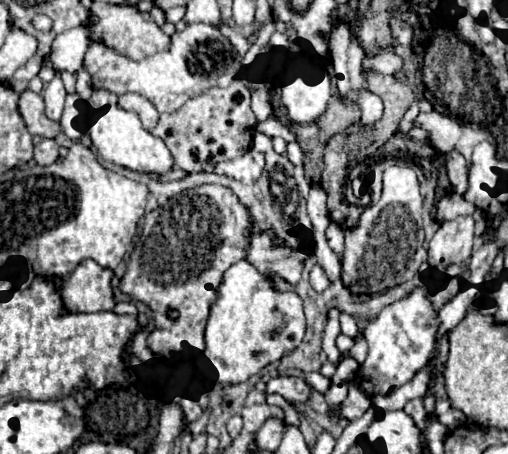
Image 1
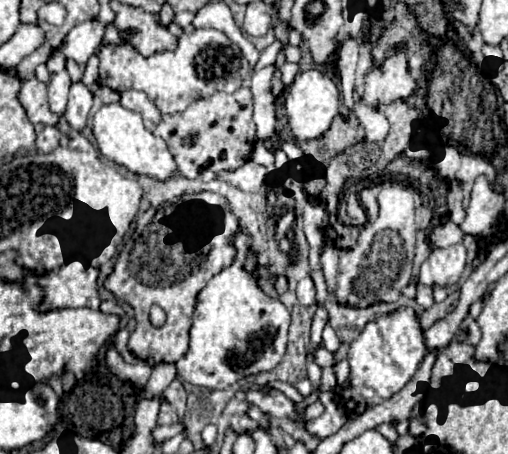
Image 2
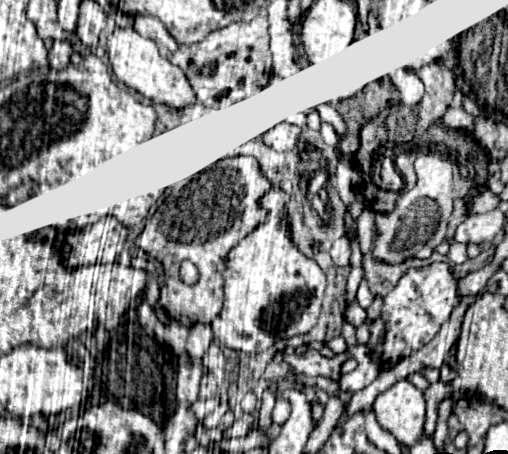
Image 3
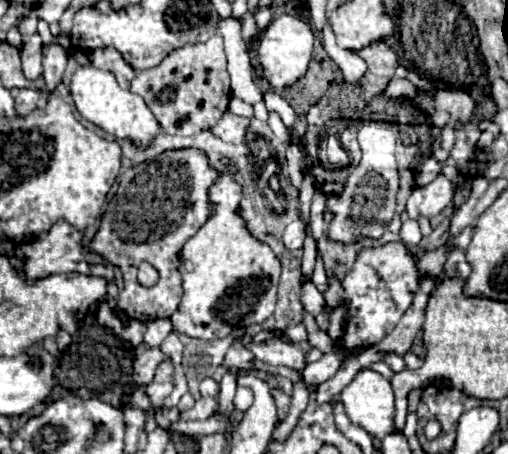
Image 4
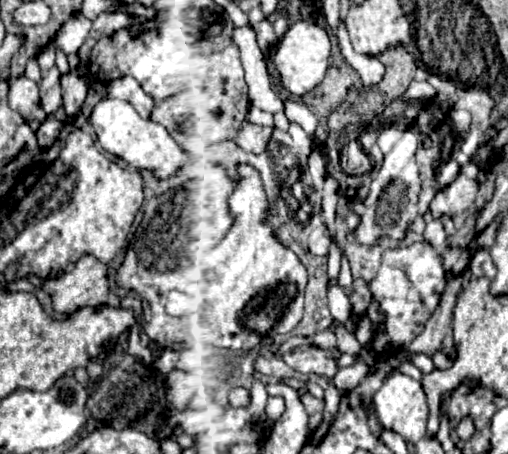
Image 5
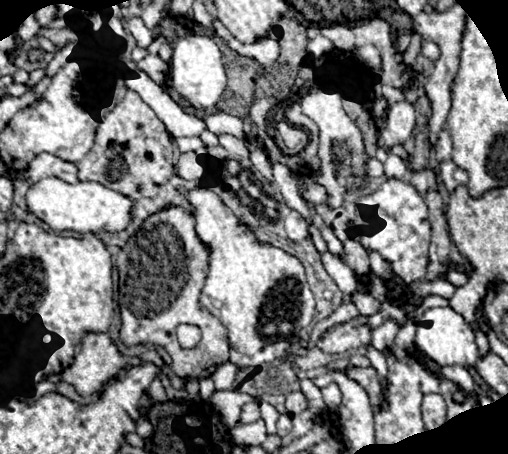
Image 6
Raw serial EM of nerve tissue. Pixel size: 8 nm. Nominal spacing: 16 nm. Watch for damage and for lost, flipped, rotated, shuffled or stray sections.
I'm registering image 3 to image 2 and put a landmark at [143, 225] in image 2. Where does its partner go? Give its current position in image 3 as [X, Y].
[178, 190]

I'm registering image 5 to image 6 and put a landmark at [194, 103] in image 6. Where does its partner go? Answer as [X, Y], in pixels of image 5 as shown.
[285, 84]

